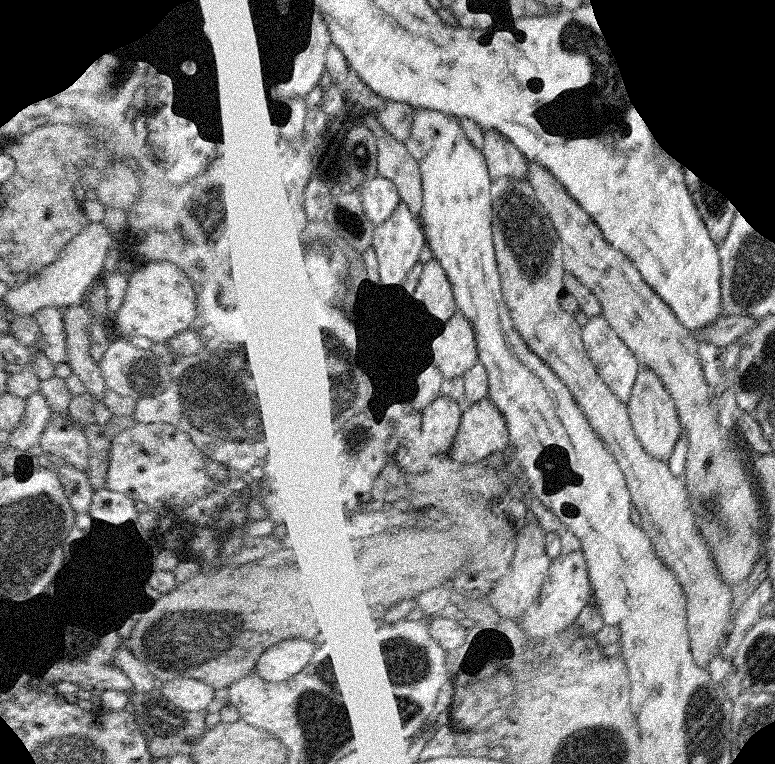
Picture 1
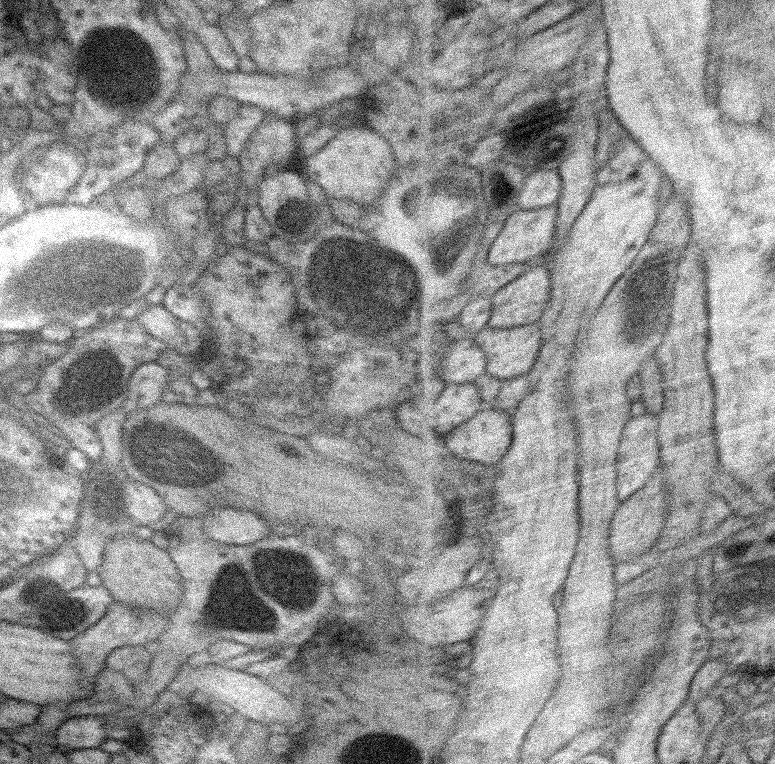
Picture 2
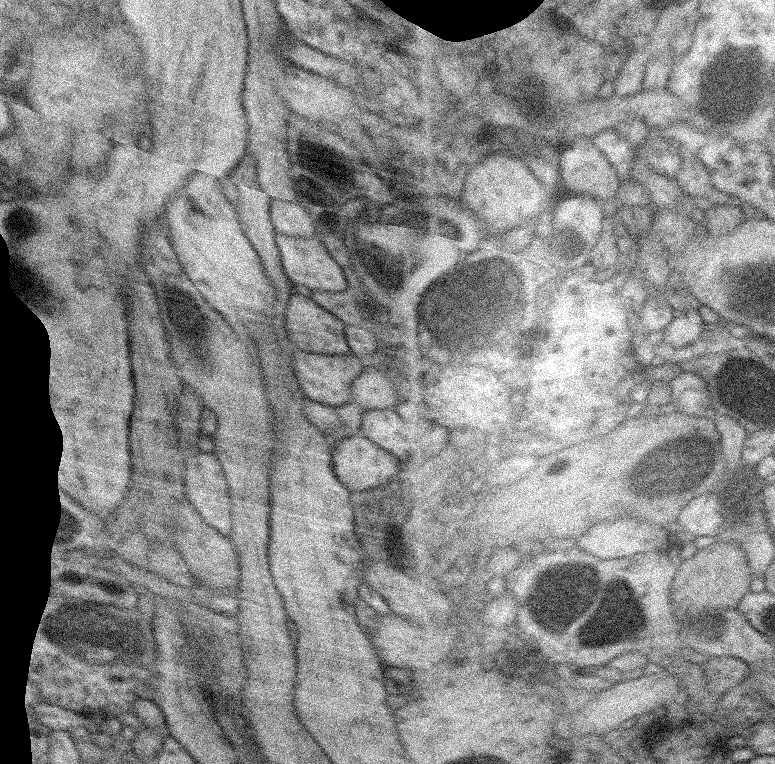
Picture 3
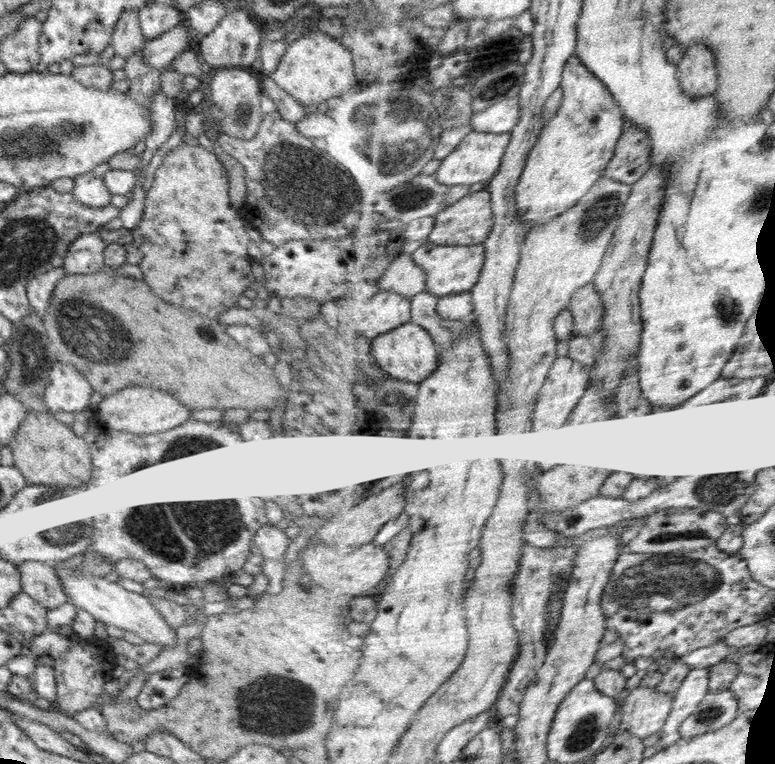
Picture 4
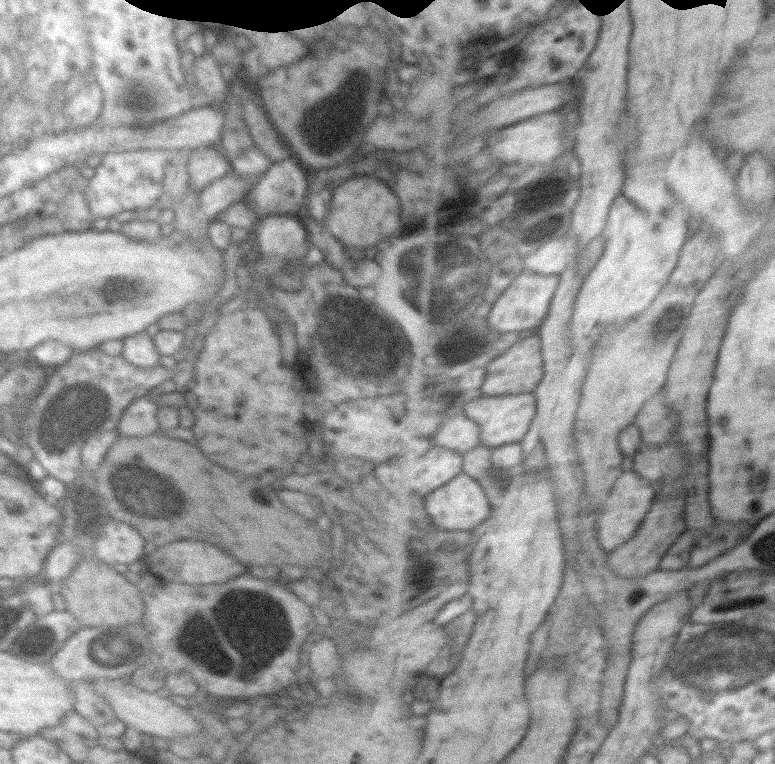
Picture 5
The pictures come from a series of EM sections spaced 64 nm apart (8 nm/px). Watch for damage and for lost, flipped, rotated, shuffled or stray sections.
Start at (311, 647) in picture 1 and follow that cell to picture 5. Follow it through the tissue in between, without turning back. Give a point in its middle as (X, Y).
(192, 562)

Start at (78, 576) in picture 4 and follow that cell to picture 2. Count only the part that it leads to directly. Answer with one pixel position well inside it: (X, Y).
(252, 698)

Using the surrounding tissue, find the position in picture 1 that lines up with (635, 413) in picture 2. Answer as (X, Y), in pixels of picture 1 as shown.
(583, 324)

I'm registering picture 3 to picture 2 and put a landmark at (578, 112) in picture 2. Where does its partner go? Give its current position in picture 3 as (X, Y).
(277, 154)

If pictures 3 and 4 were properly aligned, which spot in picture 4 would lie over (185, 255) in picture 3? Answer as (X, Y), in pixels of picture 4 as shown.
(598, 163)

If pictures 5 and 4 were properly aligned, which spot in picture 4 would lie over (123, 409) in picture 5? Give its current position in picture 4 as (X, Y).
(71, 244)

